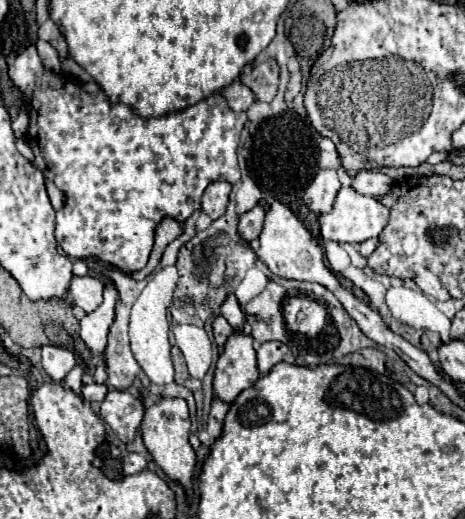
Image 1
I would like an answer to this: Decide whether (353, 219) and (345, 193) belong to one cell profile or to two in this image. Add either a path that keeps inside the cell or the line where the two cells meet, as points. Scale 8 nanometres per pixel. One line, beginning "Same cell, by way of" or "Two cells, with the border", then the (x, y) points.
Same cell, by way of (343, 208)

